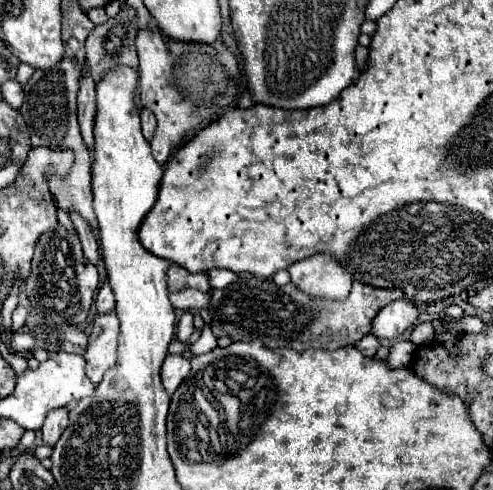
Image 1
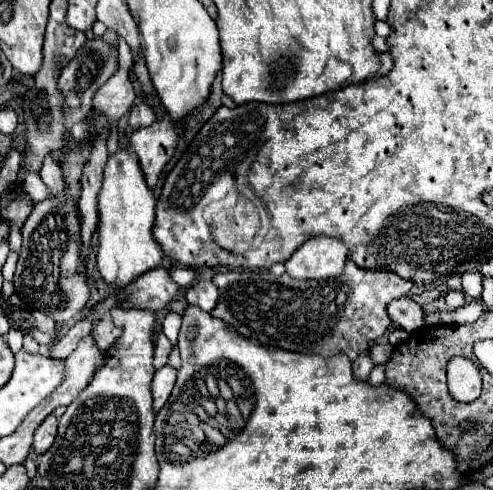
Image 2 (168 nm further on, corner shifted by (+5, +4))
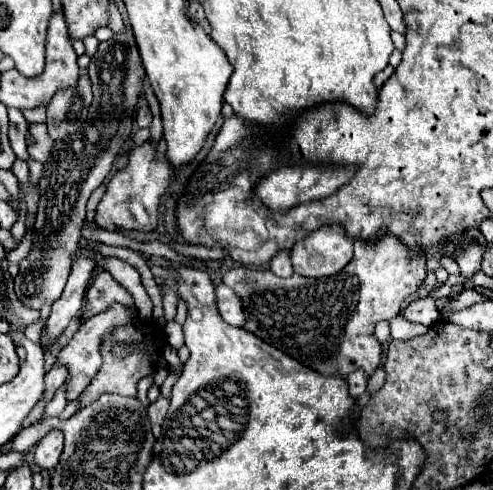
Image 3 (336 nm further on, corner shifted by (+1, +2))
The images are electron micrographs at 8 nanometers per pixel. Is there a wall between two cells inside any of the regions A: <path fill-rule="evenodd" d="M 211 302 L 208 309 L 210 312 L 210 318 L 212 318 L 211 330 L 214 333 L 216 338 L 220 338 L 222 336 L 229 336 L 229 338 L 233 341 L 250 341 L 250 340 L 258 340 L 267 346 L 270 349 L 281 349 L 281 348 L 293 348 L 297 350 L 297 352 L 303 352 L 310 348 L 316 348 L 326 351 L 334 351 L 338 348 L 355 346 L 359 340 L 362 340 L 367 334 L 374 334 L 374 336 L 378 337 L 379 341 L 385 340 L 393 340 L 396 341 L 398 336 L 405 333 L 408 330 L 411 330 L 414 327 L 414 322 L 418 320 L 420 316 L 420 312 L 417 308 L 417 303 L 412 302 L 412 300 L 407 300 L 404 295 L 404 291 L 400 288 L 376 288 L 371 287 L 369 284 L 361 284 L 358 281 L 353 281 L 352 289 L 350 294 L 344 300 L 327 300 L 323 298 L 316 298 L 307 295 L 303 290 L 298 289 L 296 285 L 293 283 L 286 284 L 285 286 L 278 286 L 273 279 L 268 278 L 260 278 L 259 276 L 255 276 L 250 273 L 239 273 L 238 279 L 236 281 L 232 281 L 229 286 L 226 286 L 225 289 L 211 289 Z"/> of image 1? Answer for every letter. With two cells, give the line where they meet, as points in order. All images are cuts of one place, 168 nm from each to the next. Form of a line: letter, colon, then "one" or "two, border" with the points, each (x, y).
A: two, border (404, 297), (399, 297), (388, 303), (373, 318), (371, 321), (371, 333)

